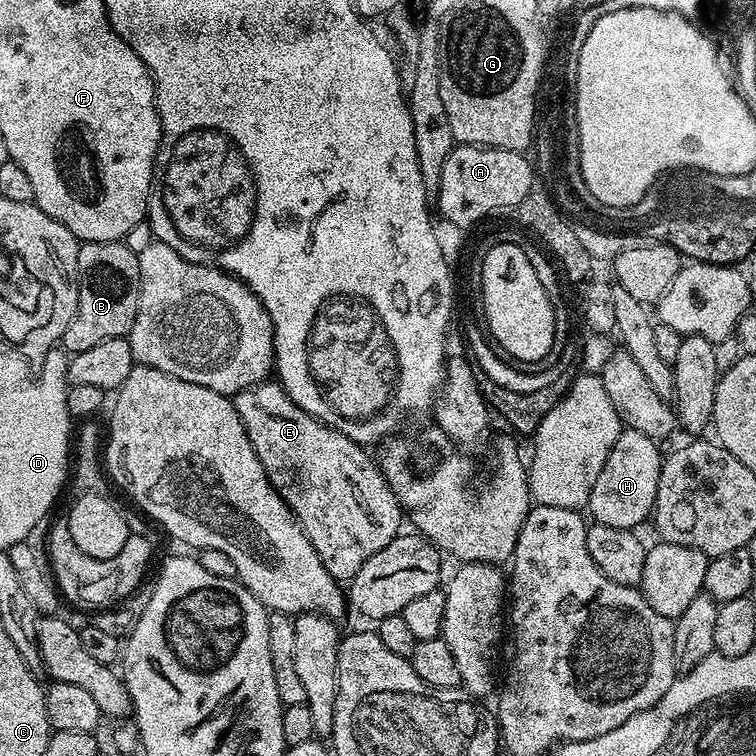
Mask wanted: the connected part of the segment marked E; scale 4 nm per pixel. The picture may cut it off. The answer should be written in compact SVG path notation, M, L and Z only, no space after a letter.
M265 382L250 386L236 393L234 403L238 418L242 418L242 426L250 438L250 446L254 446L258 462L262 462L262 470L266 470L266 478L270 478L274 490L286 502L302 526L306 538L310 538L318 558L322 560L322 566L326 566L328 573L338 582L352 581L354 574L362 570L362 562L374 558L382 546L386 546L402 532L402 509L379 463L373 457L371 460L364 453L367 451L346 438L346 434L306 414L306 410L302 410L284 393L279 383Z

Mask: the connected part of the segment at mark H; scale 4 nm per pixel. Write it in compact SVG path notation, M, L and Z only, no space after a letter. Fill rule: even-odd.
M627 430L621 431L618 442L614 442L614 450L610 450L610 458L606 458L606 466L602 466L602 474L598 474L598 482L594 482L594 490L590 490L590 498L588 499L586 508L587 511L592 511L592 520L598 524L605 524L606 526L618 526L619 528L631 528L633 530L639 529L639 524L643 522L644 519L651 517L653 515L654 509L656 507L656 490L658 487L657 477L654 475L654 464L652 468L652 448L653 445L648 442L642 442L642 438L637 434L637 432L630 432Z

